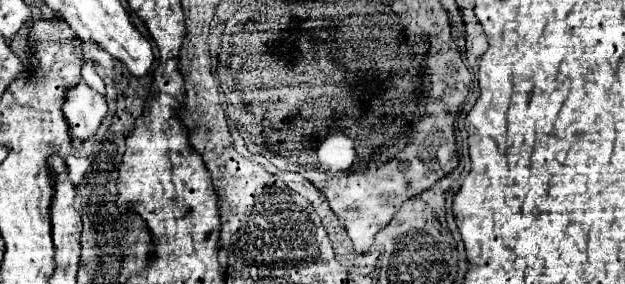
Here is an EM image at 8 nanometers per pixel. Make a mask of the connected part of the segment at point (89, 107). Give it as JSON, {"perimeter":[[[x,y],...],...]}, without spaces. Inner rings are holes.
{"perimeter":[[[81,78],[79,84],[75,84],[73,88],[67,90],[63,114],[71,126],[71,132],[83,140],[87,136],[95,134],[101,120],[105,118],[105,114],[107,114],[105,96],[101,96],[99,92],[89,88],[85,84],[85,80]]]}

